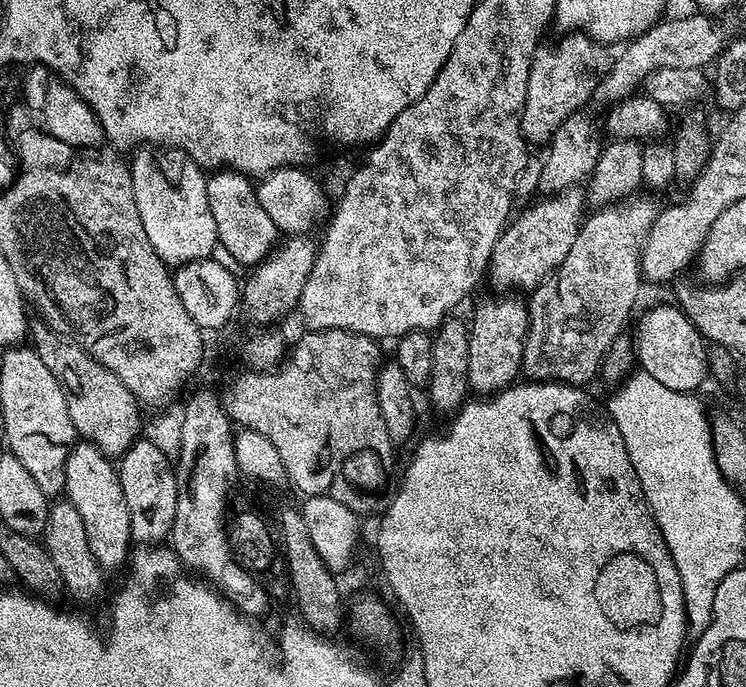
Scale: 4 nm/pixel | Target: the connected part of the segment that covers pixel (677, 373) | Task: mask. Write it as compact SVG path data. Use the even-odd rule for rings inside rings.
M669 302L650 309L638 320L635 321L634 360L639 371L650 374L656 381L662 382L662 386L670 386L670 390L695 393L696 387L710 376L709 345L687 314L675 303Z

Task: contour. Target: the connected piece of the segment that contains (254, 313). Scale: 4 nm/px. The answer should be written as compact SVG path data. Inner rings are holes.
M289 235L287 238L281 239L276 247L272 249L270 255L267 256L265 260L261 260L259 264L255 265L255 267L249 271L252 273L249 274L248 281L245 279L242 284L242 312L245 312L245 314L256 323L253 325L276 326L276 323L278 323L287 312L295 313L297 311L300 302L300 295L302 294L302 286L306 286L306 278L310 278L310 270L314 270L314 262L316 261L316 254L318 251L317 245L315 243L311 244L308 240L310 239L307 235Z

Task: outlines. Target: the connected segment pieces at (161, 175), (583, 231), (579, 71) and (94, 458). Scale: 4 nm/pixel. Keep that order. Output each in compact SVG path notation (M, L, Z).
M140 146L131 153L132 189L146 238L154 246L154 254L169 266L206 260L217 251L214 214L210 214L210 198L206 198L208 176L180 148Z
M633 194L595 209L592 212L594 214L583 221L564 262L531 291L527 301L528 332L521 368L527 379L534 382L587 385L586 382L599 373L609 346L623 333L627 320L633 319L632 311L636 308L636 299L640 296L642 285L642 250L658 211L658 204L650 197L640 195Z
M583 32L565 33L556 44L537 45L531 60L526 102L520 115L520 132L531 145L549 143L559 126L593 99L600 79L594 42Z
M87 442L75 443L65 464L63 495L81 514L91 553L100 567L104 570L123 569L130 559L134 541L130 530L130 506L126 506L126 494L122 494L117 465L104 456L98 446Z

